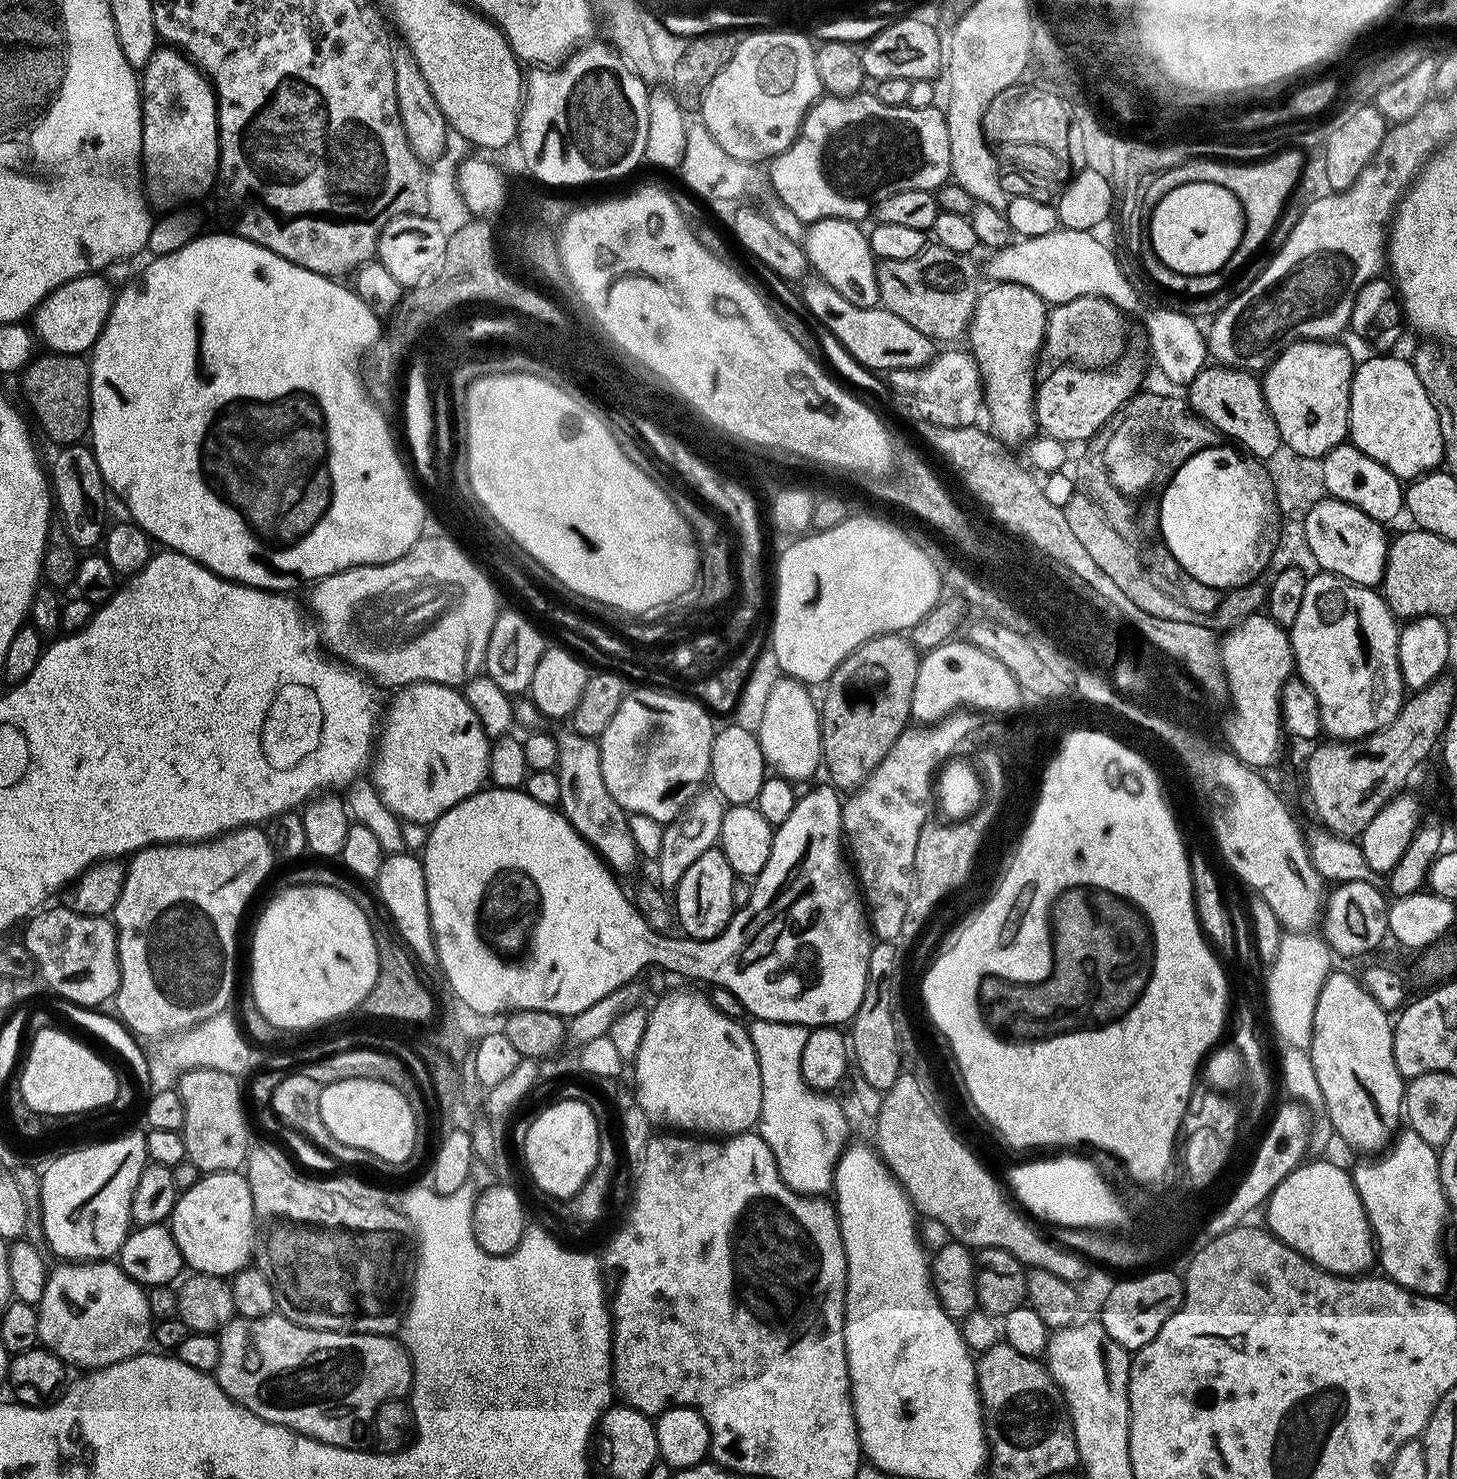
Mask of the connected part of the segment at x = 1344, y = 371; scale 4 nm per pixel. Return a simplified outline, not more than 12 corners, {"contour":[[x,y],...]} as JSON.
{"contour":[[1298,340],[1262,387],[1283,447],[1345,443],[1354,371],[1340,342]]}

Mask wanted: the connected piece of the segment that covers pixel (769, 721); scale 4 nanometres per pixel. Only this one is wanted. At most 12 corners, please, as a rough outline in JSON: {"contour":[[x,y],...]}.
{"contour":[[799,680],[769,690],[764,763],[799,782],[821,767],[820,708]]}

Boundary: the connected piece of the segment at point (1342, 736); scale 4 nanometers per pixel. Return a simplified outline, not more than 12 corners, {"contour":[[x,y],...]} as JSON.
{"contour":[[1321,571],[1290,630],[1320,726],[1400,713],[1400,628],[1375,587]]}

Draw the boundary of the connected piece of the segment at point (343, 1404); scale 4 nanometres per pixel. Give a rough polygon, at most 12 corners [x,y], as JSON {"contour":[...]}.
{"contour":[[237,1318],[214,1379],[351,1448],[412,1357],[395,1335]]}

